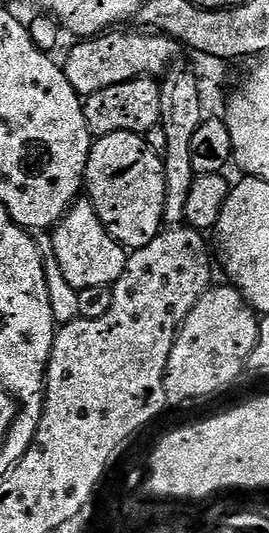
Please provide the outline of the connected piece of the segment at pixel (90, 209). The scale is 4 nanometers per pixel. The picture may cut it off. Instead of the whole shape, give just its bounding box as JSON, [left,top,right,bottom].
[51,199,128,290]

